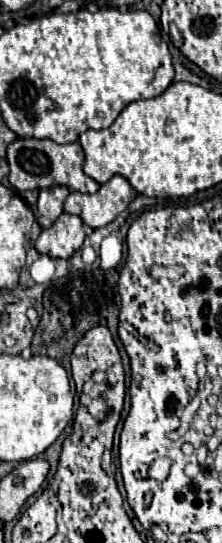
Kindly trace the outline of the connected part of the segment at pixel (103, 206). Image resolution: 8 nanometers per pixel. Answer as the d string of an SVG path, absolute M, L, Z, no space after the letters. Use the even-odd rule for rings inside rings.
M114 175L94 195L72 191L64 201L64 211L78 215L88 227L98 229L112 223L134 199L134 189L122 175Z

